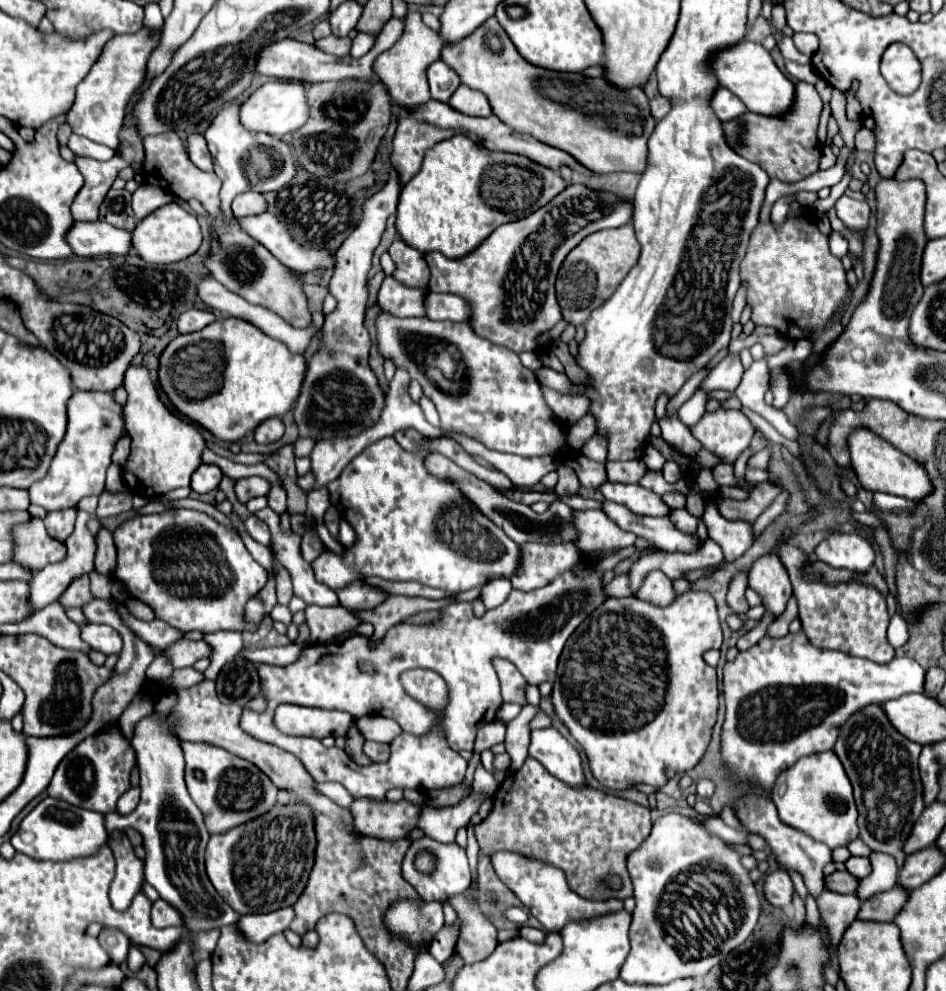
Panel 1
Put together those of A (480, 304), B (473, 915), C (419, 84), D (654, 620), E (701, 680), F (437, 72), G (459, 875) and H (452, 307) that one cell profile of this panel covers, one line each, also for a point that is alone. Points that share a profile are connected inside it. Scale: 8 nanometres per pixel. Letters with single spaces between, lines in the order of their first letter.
A
B
C
D E
F
G
H

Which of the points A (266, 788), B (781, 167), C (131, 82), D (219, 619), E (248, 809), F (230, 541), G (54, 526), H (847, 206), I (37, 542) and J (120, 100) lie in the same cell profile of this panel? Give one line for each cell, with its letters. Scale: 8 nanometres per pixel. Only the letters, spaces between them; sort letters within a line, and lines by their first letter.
A E
B
C J
D F
G
H
I

